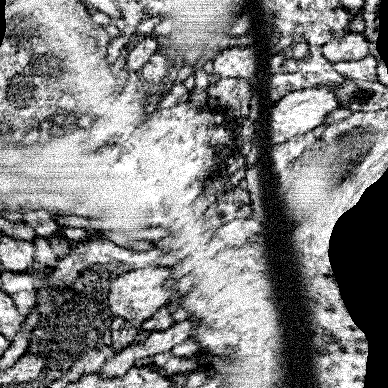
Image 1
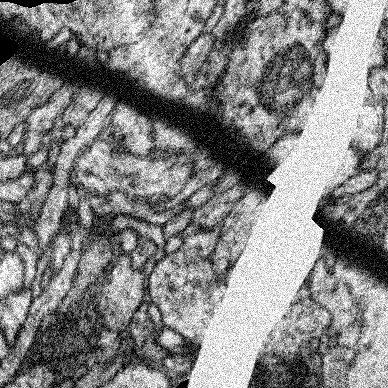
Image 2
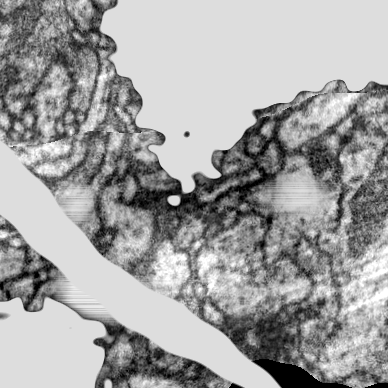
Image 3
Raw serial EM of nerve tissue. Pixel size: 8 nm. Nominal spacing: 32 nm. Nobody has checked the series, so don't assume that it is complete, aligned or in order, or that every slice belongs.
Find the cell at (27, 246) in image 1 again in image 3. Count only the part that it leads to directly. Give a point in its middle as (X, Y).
(2, 265)

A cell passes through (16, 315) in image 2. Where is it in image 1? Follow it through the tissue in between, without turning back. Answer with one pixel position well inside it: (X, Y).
(21, 287)

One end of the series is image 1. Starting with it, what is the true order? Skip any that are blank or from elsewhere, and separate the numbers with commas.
1, 2, 3

